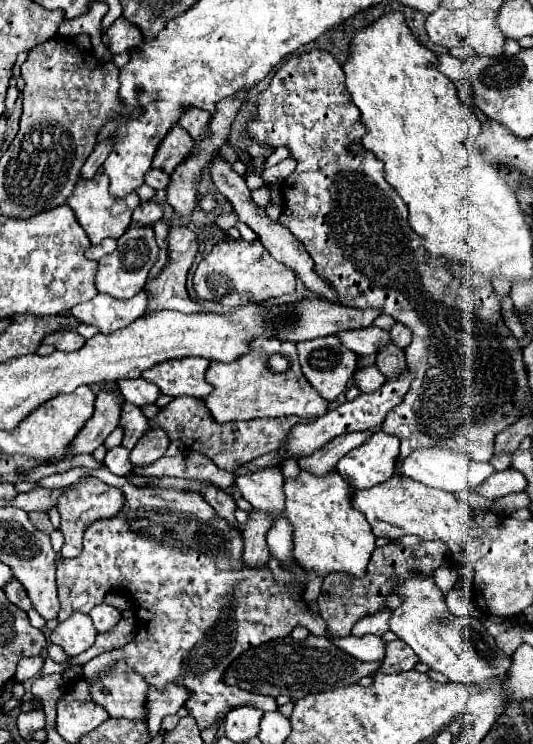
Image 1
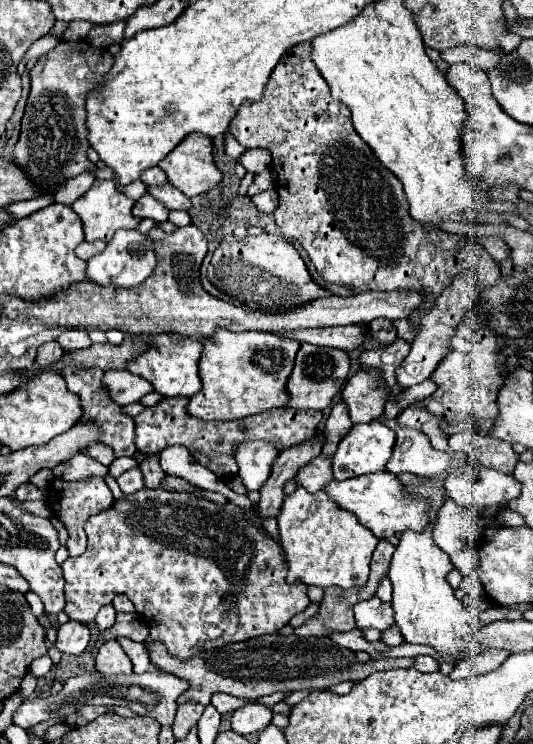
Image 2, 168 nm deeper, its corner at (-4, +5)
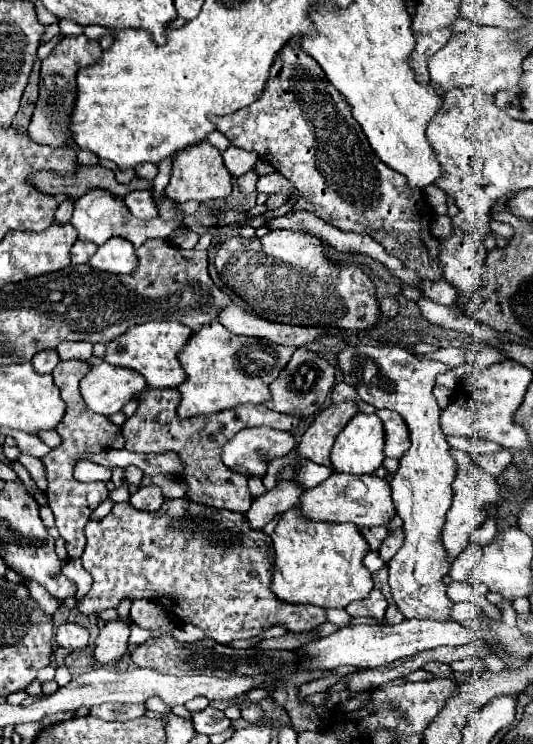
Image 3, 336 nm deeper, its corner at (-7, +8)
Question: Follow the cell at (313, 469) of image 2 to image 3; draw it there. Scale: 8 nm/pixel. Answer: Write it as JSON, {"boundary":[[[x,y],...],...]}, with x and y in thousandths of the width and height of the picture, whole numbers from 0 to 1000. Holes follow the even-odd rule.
{"boundary":[[[525,647],[514,657],[480,668],[458,695],[473,706],[473,711],[495,711],[499,703],[510,700],[518,692],[529,692],[552,679],[559,679],[559,668],[567,663],[570,657],[563,657],[555,649]]]}

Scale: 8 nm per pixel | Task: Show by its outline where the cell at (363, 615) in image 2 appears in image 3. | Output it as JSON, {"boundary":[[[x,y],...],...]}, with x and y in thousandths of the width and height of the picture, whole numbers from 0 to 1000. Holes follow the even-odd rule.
{"boundary":[[[702,792],[690,805],[683,805],[683,808],[664,808],[660,813],[653,813],[653,816],[649,816],[649,824],[653,824],[657,829],[717,832],[720,824],[724,824],[724,816],[728,816],[728,810],[724,810],[720,800],[717,800],[709,792]]]}

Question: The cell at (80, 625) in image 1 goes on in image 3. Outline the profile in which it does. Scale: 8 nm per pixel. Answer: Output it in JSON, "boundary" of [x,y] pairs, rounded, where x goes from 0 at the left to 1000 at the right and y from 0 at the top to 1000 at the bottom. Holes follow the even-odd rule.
{"boundary":[[[120,837],[105,848],[105,864],[128,875],[146,875],[165,867],[165,848],[143,837]]]}

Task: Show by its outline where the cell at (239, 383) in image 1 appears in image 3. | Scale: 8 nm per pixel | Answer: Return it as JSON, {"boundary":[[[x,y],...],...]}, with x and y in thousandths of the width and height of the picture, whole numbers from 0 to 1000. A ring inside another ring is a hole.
{"boundary":[[[394,431],[375,445],[360,448],[360,453],[349,458],[349,466],[334,474],[334,485],[349,499],[349,512],[334,520],[341,536],[330,558],[338,563],[356,563],[368,558],[439,550],[458,542],[499,542],[507,536],[503,517],[522,507],[552,472],[552,466],[518,464],[480,453],[439,450],[409,431]]]}

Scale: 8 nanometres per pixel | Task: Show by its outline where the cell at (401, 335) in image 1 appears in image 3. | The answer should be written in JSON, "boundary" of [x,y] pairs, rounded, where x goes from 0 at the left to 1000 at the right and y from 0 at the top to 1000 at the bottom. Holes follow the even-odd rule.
{"boundary":[[[694,464],[642,466],[630,477],[630,491],[645,507],[645,515],[660,517],[679,539],[702,544],[705,550],[735,550],[735,552],[750,555],[762,574],[765,574],[773,598],[769,598],[765,609],[758,609],[758,614],[750,617],[750,628],[732,647],[739,681],[758,700],[758,716],[762,716],[754,738],[728,757],[732,789],[735,789],[739,808],[758,829],[762,827],[765,829],[811,829],[822,835],[837,835],[848,808],[837,802],[837,786],[829,784],[829,776],[841,770],[844,757],[841,757],[837,741],[829,738],[829,730],[826,730],[826,714],[837,700],[837,687],[848,679],[848,647],[856,641],[856,620],[848,617],[844,598],[837,595],[837,585],[826,577],[826,566],[822,566],[826,547],[811,531],[811,520],[818,515],[818,507],[829,501],[841,501],[844,493],[826,485],[780,480],[750,466],[694,466]]]}

